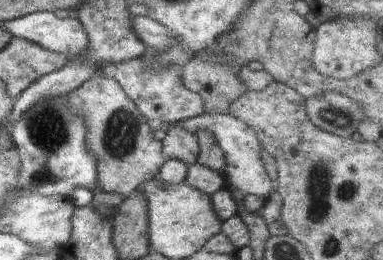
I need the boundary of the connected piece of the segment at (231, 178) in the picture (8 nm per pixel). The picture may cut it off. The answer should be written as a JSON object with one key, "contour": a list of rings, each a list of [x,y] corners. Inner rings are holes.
{"contour":[[[204,113],[192,119],[185,121],[177,121],[173,125],[183,127],[189,133],[211,133],[211,137],[215,137],[215,143],[219,145],[219,149],[223,151],[223,159],[225,159],[225,168],[223,179],[225,186],[229,191],[241,191],[243,195],[255,195],[267,199],[271,192],[276,188],[276,183],[273,183],[268,177],[262,159],[262,145],[257,140],[255,133],[245,123],[239,119],[230,116],[229,114],[210,115]]]}

